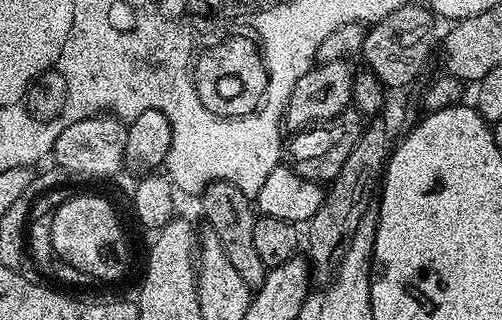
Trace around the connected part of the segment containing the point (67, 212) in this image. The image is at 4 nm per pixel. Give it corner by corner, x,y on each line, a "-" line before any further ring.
74,196
50,216
54,255
97,280
118,280
126,268
126,236
114,208
102,196

